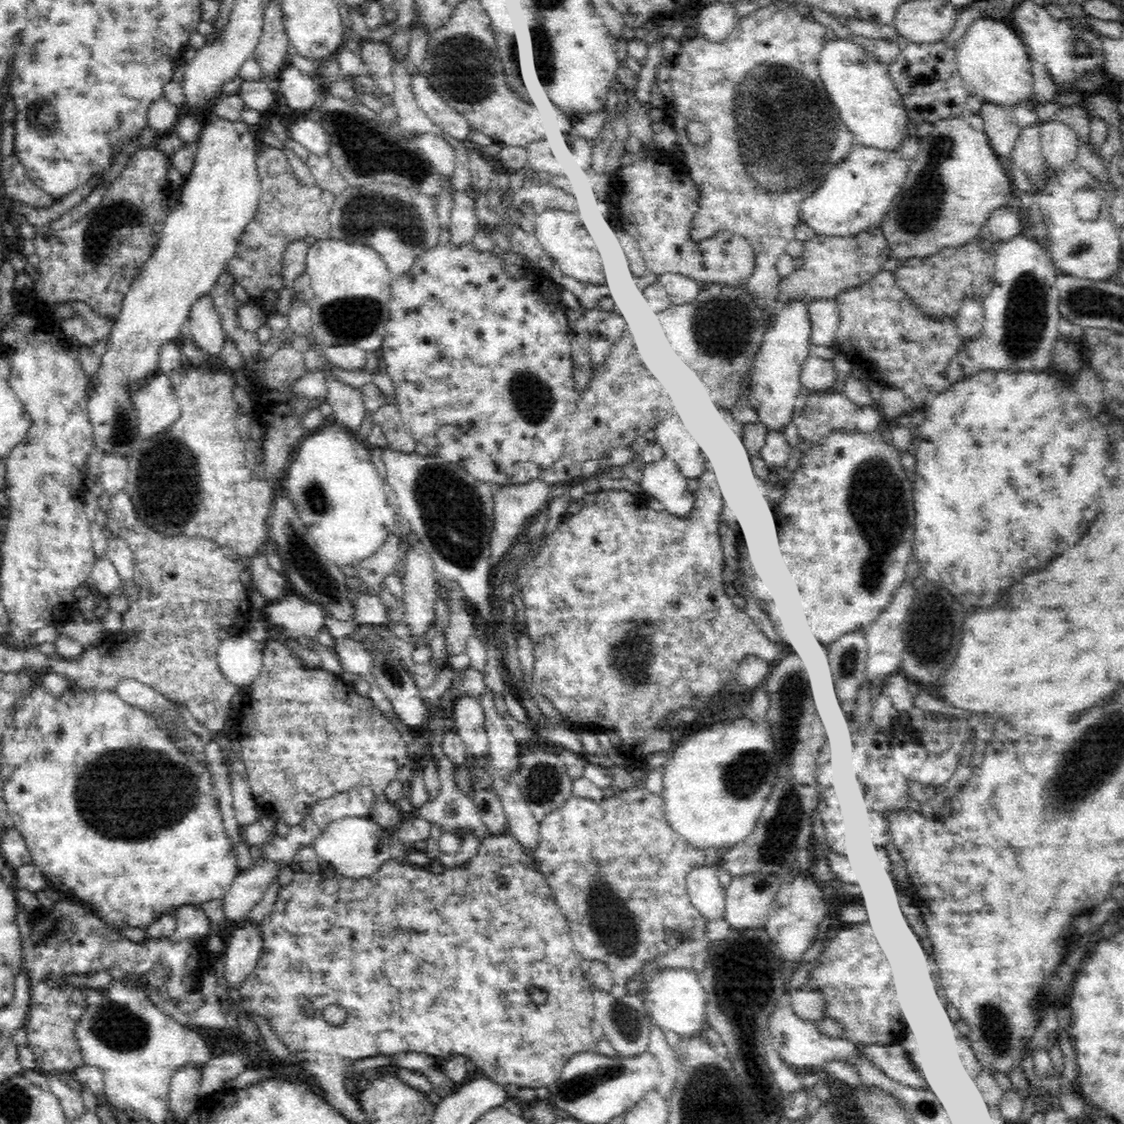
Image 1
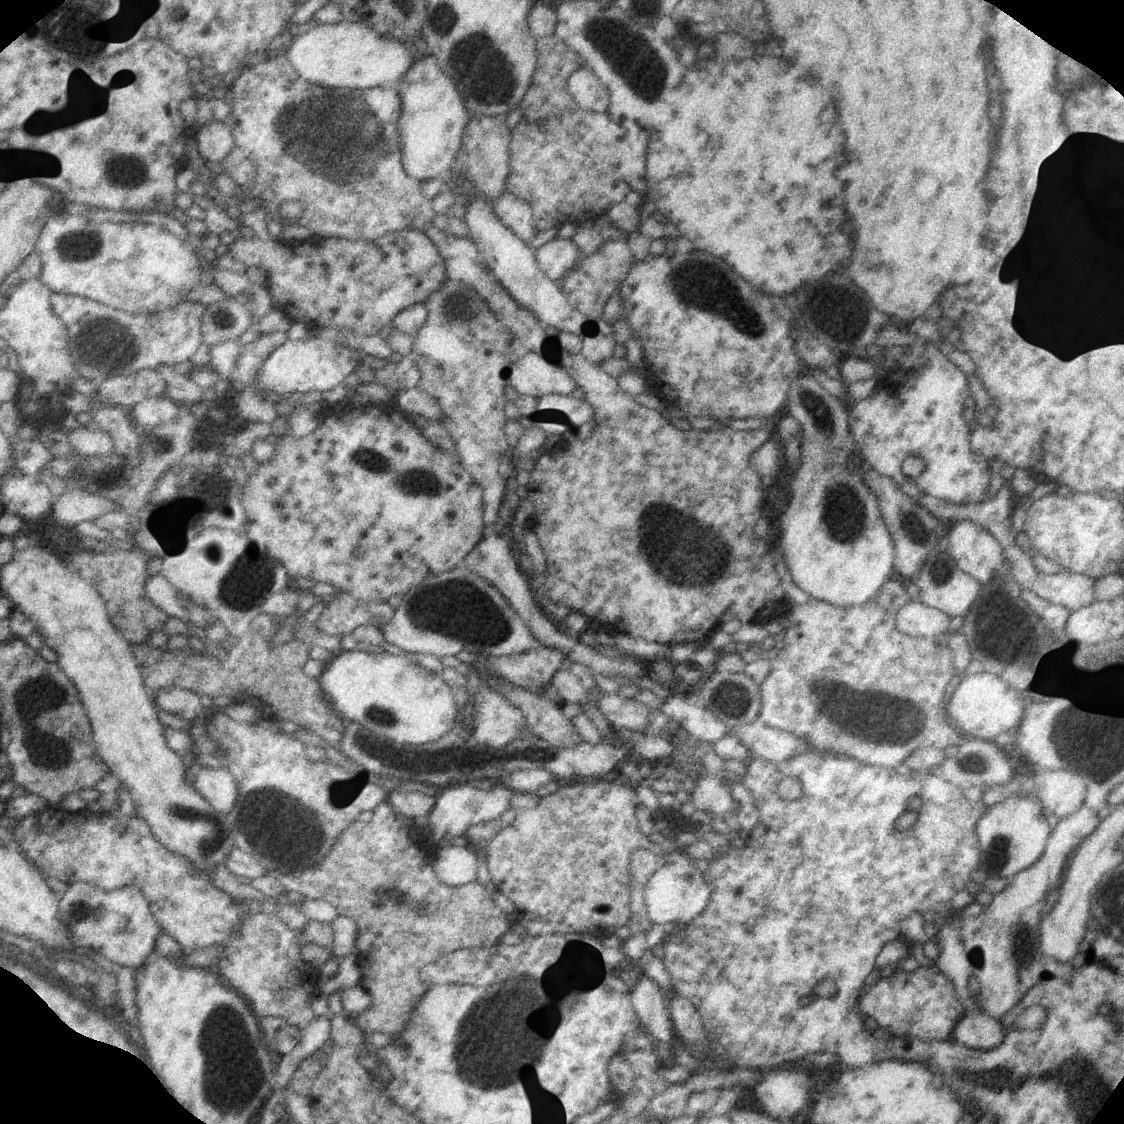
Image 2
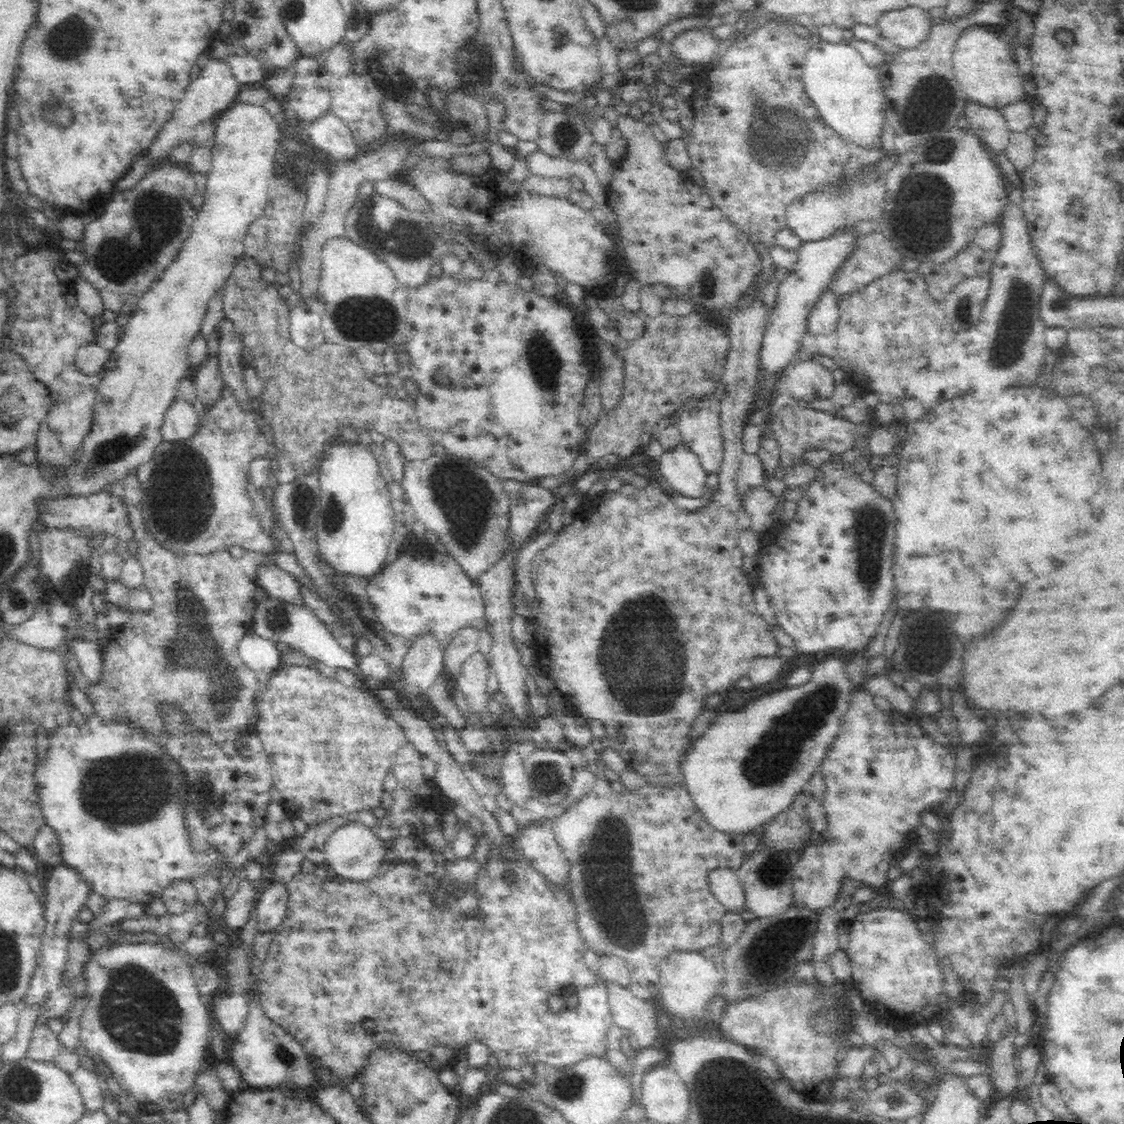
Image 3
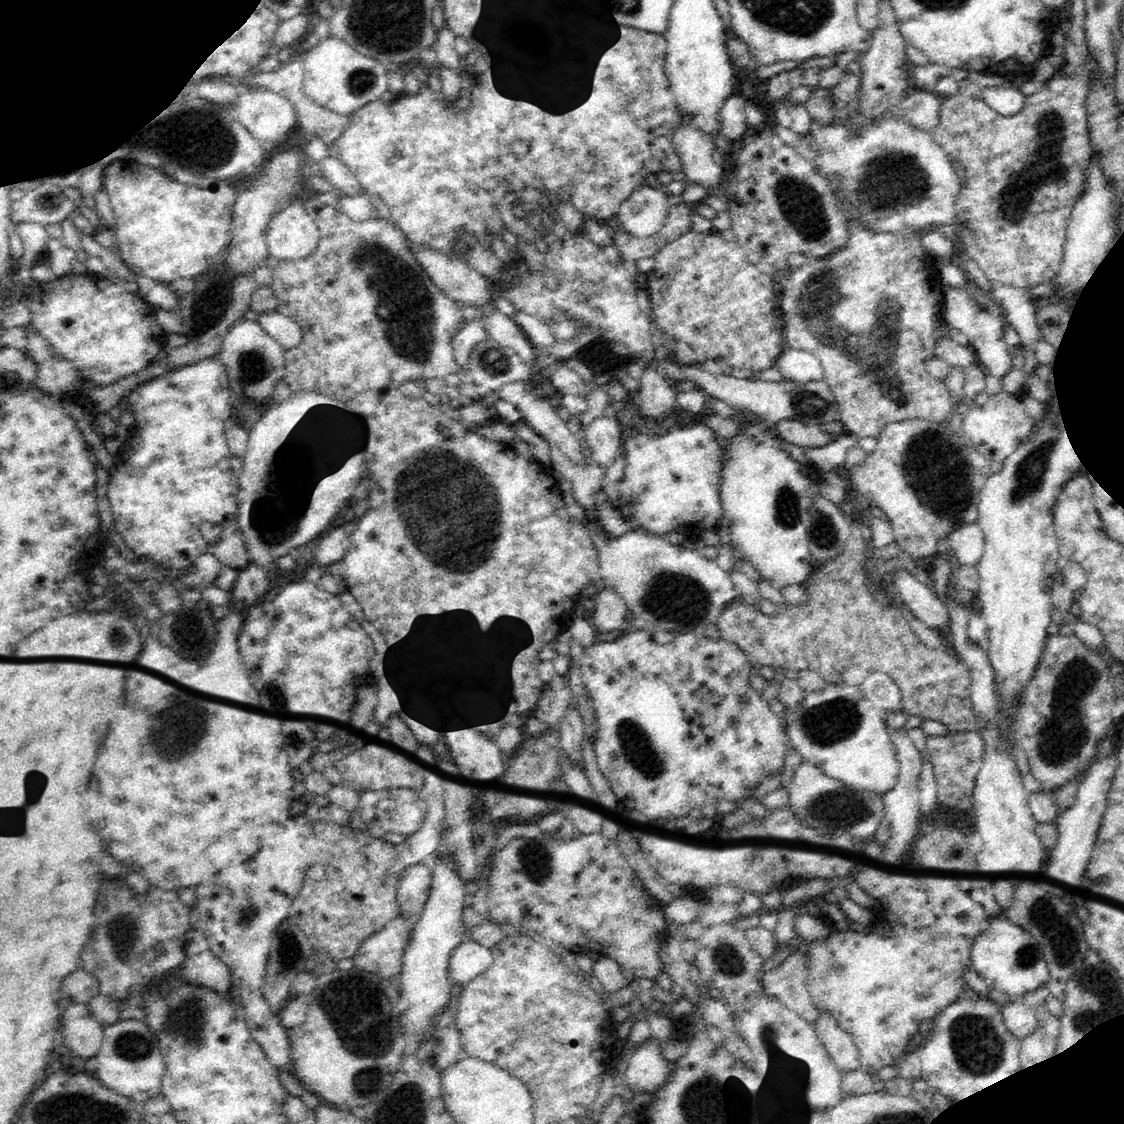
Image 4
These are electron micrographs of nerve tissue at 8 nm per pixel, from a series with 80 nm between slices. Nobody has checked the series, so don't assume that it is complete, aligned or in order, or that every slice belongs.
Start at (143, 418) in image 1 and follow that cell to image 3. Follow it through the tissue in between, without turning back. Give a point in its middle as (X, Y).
(180, 425)

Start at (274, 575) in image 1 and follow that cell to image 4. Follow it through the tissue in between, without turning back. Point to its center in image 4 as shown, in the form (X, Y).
(809, 436)

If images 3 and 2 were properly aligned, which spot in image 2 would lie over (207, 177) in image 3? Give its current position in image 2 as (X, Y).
(42, 628)

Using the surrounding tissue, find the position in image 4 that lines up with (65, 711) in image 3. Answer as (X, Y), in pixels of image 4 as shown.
(965, 237)

